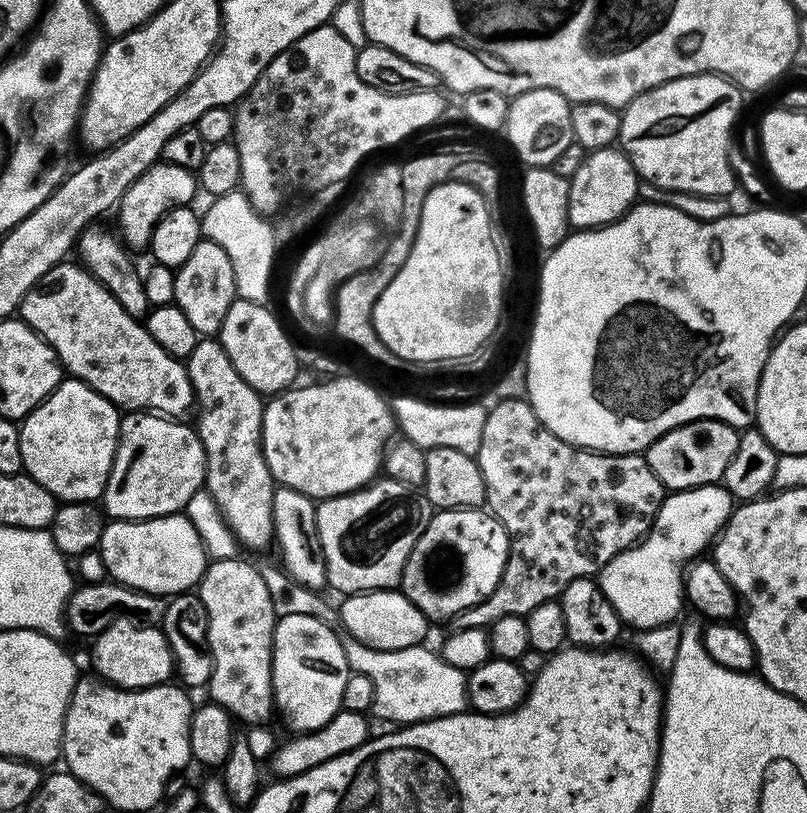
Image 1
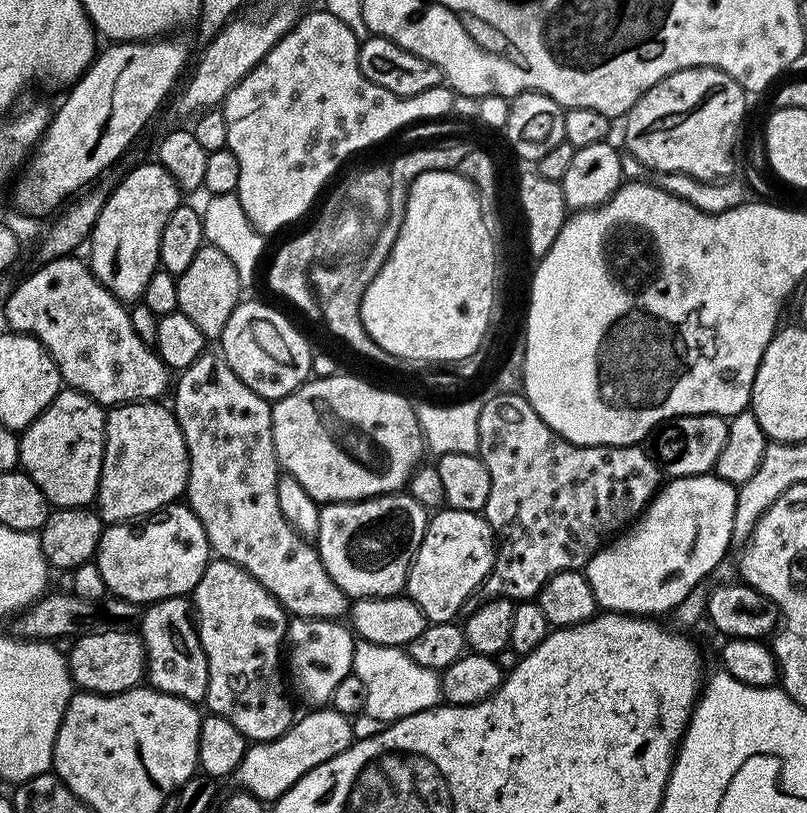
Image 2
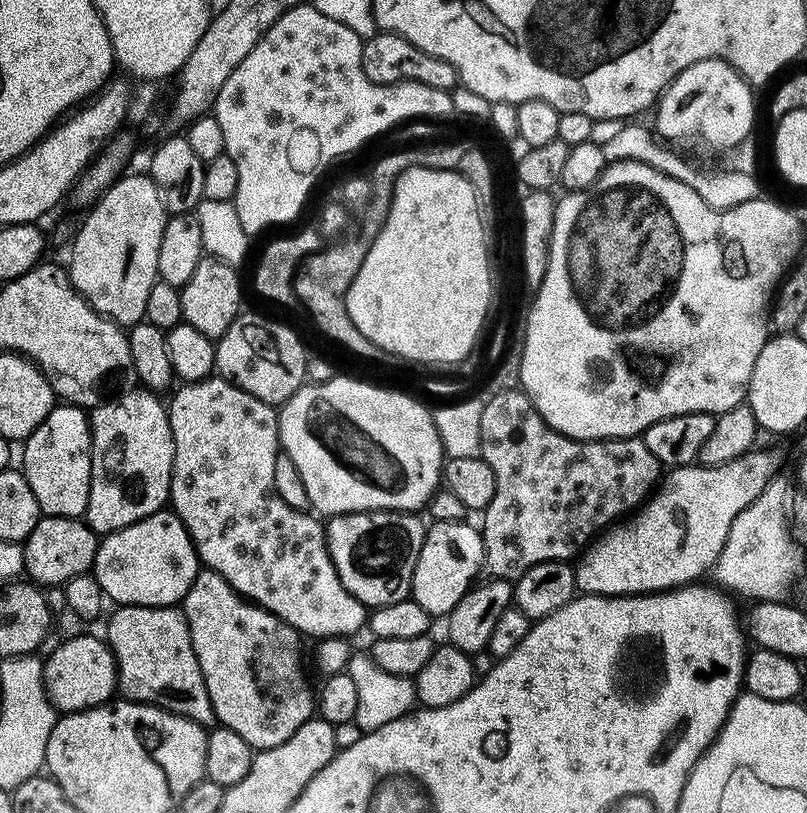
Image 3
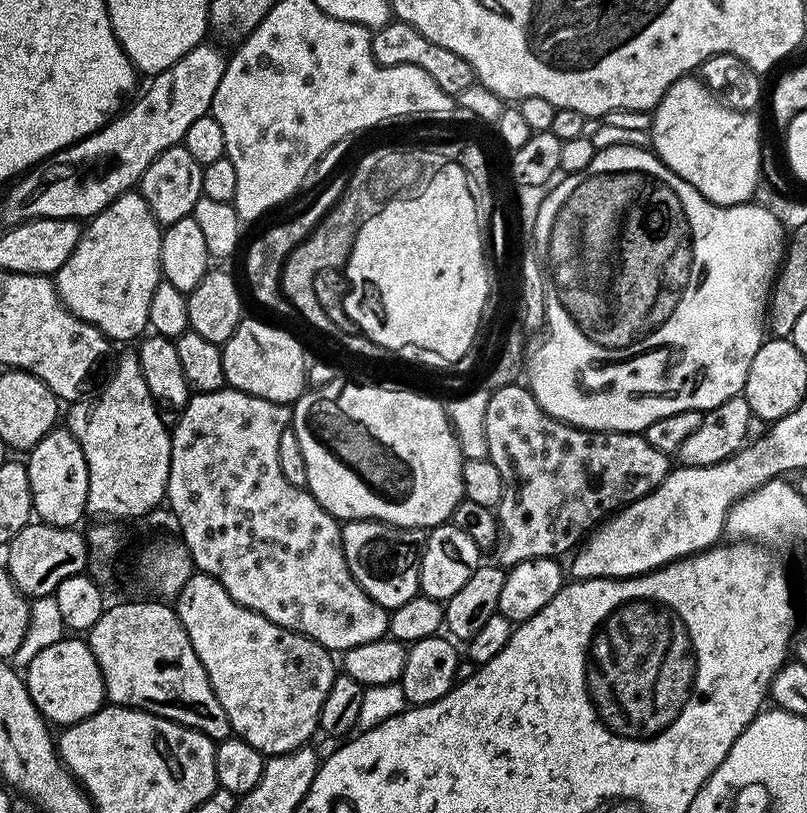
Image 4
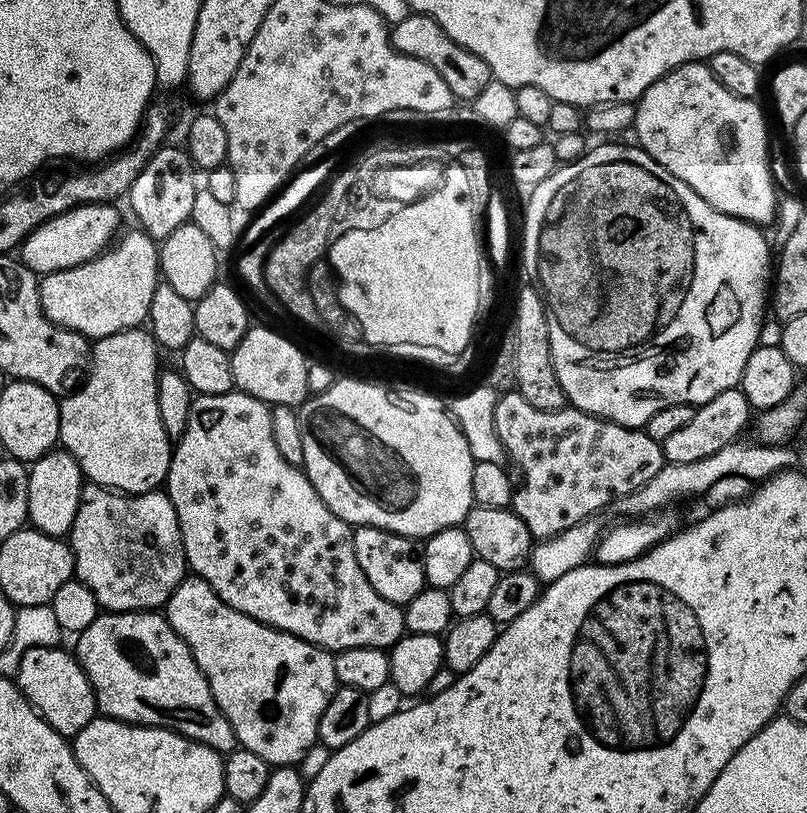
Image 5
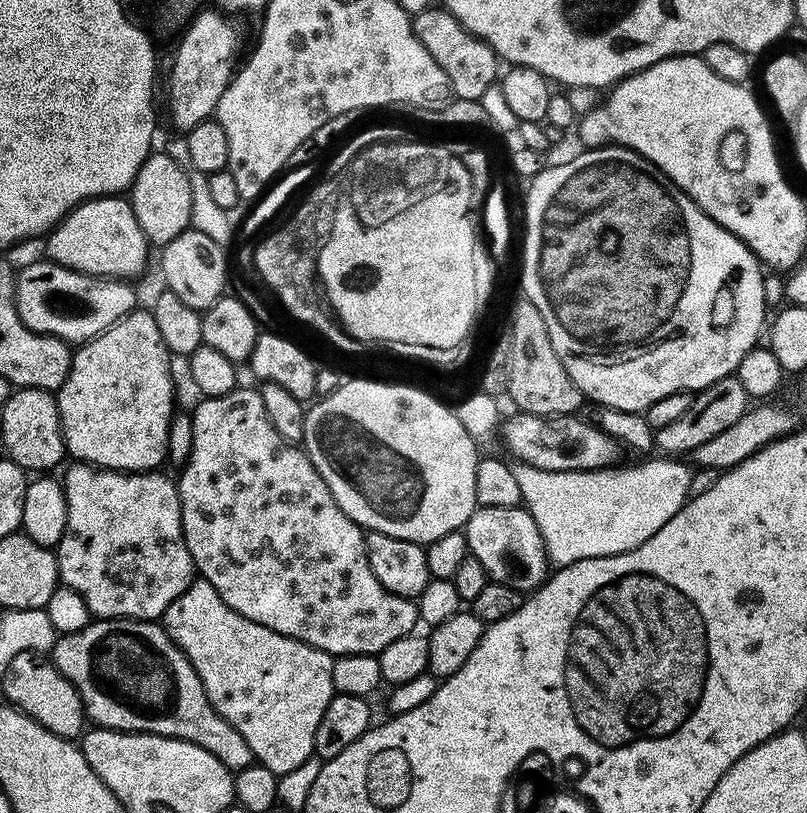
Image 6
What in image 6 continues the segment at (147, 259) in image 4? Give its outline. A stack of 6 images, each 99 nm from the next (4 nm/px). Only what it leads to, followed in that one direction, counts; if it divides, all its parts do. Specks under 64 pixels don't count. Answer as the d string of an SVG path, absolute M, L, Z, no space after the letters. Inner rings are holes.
M41 258L19 269L16 309L31 332L56 336L72 346L79 346L106 331L111 324L137 307L136 292L128 284L131 283L124 278L87 276L84 272L75 272Z

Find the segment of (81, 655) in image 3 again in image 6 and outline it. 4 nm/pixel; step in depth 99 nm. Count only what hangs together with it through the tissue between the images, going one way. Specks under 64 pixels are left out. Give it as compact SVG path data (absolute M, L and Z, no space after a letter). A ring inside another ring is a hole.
M35 651L15 655L7 674L2 679L2 685L5 696L3 699L19 712L26 713L46 730L73 742L83 737L86 731L86 717L82 698L73 684L58 671L51 659Z

